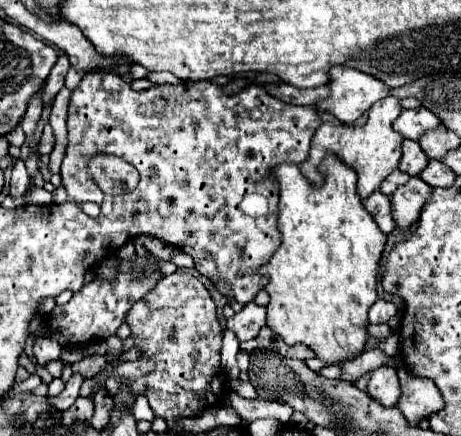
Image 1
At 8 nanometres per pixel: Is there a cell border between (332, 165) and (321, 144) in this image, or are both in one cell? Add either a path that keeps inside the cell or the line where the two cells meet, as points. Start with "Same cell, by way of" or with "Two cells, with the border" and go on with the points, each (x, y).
Two cells, with the border (322, 182), (321, 173), (317, 168), (330, 151), (334, 155), (340, 156), (341, 160), (344, 160), (345, 164), (352, 168)

